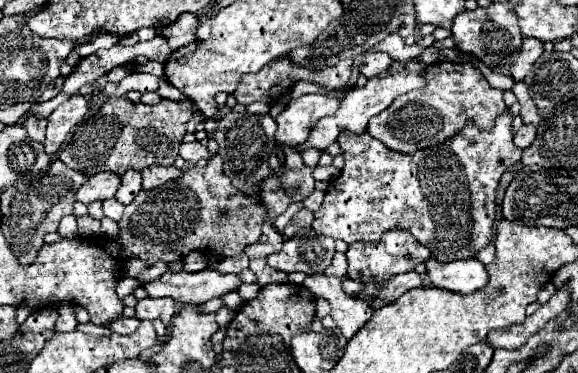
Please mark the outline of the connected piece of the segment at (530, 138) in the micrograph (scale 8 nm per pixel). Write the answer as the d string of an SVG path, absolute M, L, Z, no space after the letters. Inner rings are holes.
M522 124L520 130L514 134L514 144L524 150L524 148L528 148L534 142L534 138L536 138L536 126Z

